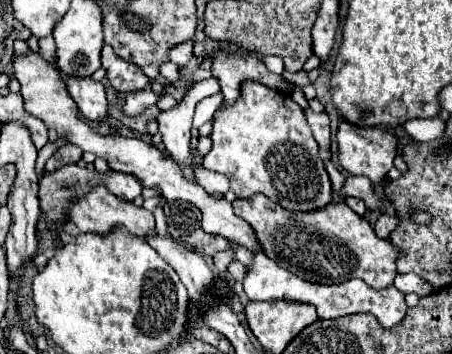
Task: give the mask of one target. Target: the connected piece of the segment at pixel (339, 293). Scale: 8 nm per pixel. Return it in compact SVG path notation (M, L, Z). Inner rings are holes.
M257 253L253 265L247 269L247 277L243 279L243 289L251 301L271 301L271 299L287 299L287 301L299 301L299 303L309 303L317 309L319 319L337 319L353 313L371 313L377 317L379 325L385 329L391 329L403 321L403 315L407 315L407 301L405 295L395 287L389 285L381 291L371 289L367 283L359 279L349 279L345 283L337 285L323 285L323 283L311 283L295 273L281 269L275 265L273 259L267 259L267 255Z

